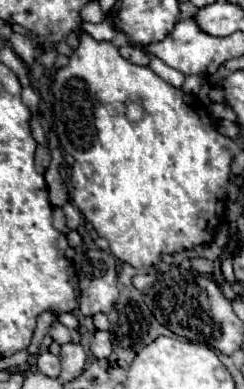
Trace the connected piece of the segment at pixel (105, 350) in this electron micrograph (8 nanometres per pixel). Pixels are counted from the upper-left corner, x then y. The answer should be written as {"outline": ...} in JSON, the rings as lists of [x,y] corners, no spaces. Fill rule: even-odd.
{"outline":[[[96,330],[94,338],[92,338],[90,350],[92,350],[92,354],[96,358],[108,358],[112,354],[112,338],[110,338],[110,332]]]}

